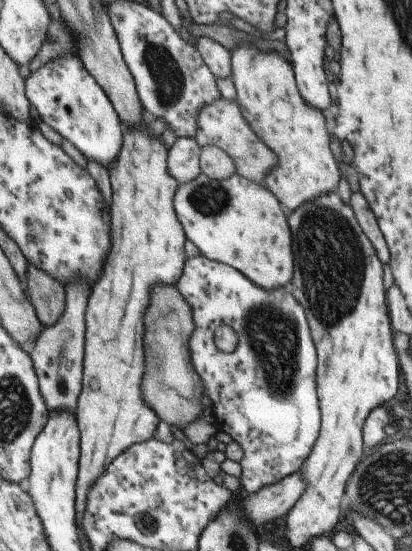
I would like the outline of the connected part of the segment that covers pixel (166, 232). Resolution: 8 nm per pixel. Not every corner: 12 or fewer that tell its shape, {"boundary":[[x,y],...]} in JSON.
{"boundary":[[123,130],[85,307],[75,483],[159,432],[143,315],[186,239],[160,138]]}

